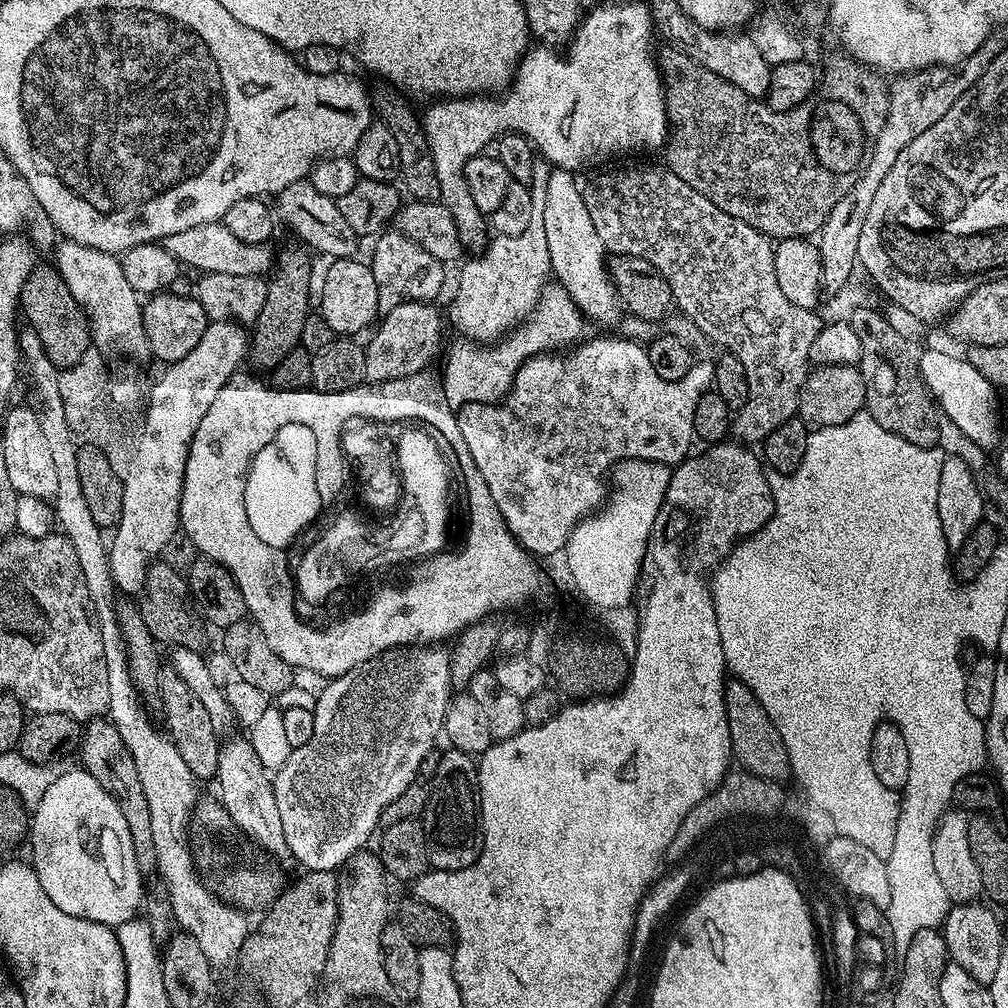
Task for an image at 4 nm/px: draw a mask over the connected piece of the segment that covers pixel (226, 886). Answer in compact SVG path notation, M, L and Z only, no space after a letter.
M201 799L192 809L190 849L197 869L206 877L212 891L226 903L241 910L267 909L280 894L286 880L268 864L259 864L248 856L236 856L237 833L230 814L226 814L223 804L212 800Z

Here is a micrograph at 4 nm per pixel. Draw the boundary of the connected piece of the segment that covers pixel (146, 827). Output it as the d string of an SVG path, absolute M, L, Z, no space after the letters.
M97 718L83 725L78 745L79 756L79 763L84 771L89 772L114 799L120 801L122 818L126 818L126 826L130 830L130 842L134 842L134 858L141 873L151 873L156 867L156 855L154 837L150 834L150 810L146 810L146 798L142 794L142 786L138 782L130 750L126 750L126 742L122 742L122 734L118 734L111 720Z

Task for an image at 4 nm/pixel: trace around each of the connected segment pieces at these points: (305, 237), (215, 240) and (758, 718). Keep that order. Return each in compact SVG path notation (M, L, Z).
M305 178L286 186L281 192L275 193L274 200L274 212L279 223L283 227L285 224L301 240L297 241L313 253L321 252L327 258L352 258L357 255L358 238L354 230L350 230L346 218L342 218L342 210L338 210L335 200L314 190L311 179Z
M227 223L203 224L202 226L190 226L190 230L181 230L178 234L170 234L162 241L163 248L177 260L185 269L197 268L197 273L213 272L214 274L246 274L247 276L263 277L271 273L274 267L274 252L268 244L247 244L238 238L228 228Z
M729 679L724 686L724 701L735 763L743 771L753 772L755 776L767 780L784 782L784 779L789 779L790 763L786 746L782 742L782 734L778 734L774 722L770 722L770 714L762 710L762 702L754 698L754 690L750 690L750 686L746 686L741 680Z

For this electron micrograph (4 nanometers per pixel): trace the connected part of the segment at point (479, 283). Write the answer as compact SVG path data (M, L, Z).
M536 206L526 230L513 236L493 235L483 251L473 255L476 256L473 260L465 259L459 265L456 293L452 296L448 312L446 308L446 316L452 319L453 326L464 338L476 342L479 336L503 337L531 316L540 303L540 297L549 287L553 275L550 246L546 246L546 225L542 222L543 213L543 207Z

